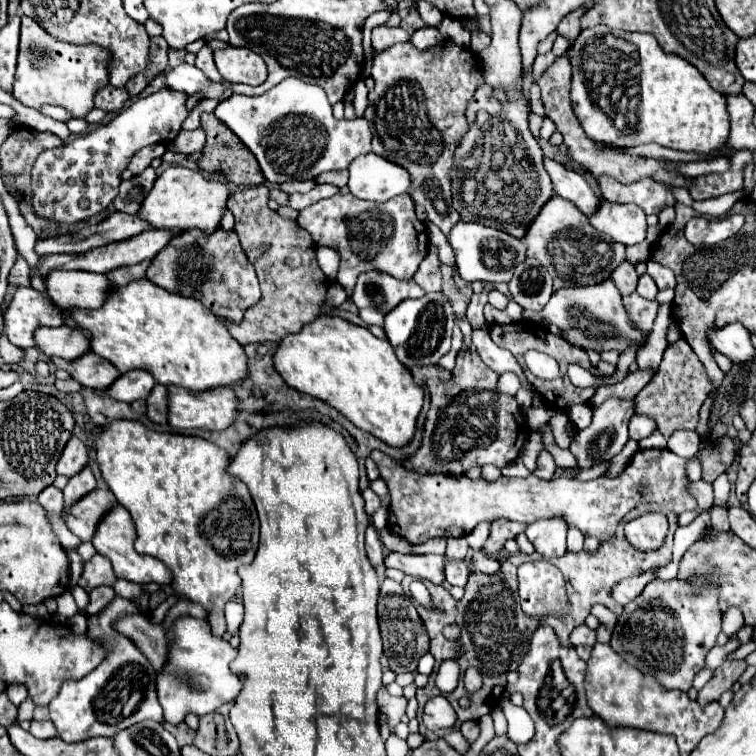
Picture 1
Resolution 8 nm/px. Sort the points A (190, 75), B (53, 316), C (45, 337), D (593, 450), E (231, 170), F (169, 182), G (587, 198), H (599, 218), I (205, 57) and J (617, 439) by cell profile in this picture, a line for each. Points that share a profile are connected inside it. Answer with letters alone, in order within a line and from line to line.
A
B
C
D J
E
F
G
H
I

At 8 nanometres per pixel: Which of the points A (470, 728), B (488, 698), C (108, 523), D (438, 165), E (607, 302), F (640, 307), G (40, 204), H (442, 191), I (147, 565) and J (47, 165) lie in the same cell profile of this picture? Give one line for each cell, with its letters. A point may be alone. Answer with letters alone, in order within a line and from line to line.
A
B
C I
D H
E
F
G J

